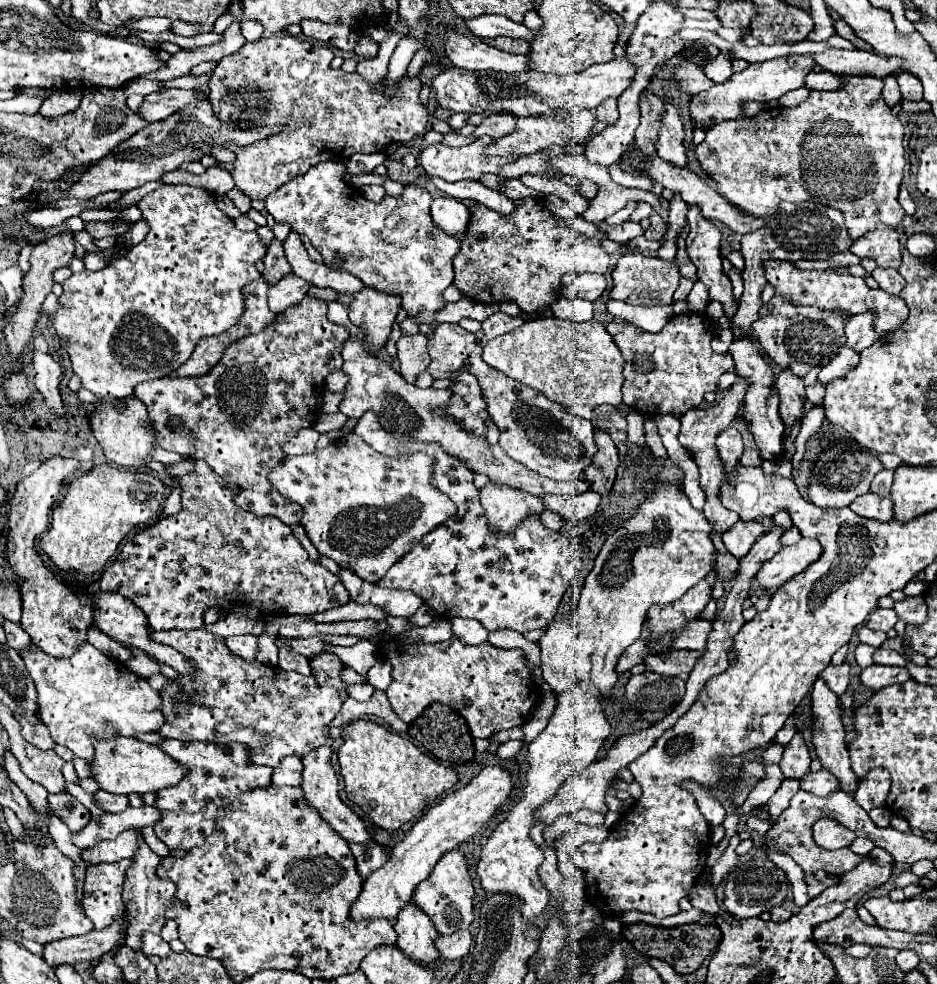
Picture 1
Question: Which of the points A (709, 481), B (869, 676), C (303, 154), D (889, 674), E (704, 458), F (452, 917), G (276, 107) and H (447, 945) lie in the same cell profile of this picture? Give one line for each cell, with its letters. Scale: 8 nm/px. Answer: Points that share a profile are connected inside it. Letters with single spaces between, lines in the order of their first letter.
A E
B D
C G
F
H

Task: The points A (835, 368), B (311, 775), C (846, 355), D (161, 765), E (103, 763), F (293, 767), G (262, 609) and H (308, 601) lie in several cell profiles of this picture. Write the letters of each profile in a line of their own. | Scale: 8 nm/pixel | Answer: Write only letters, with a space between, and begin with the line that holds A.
A C
B
D E
F
G H

